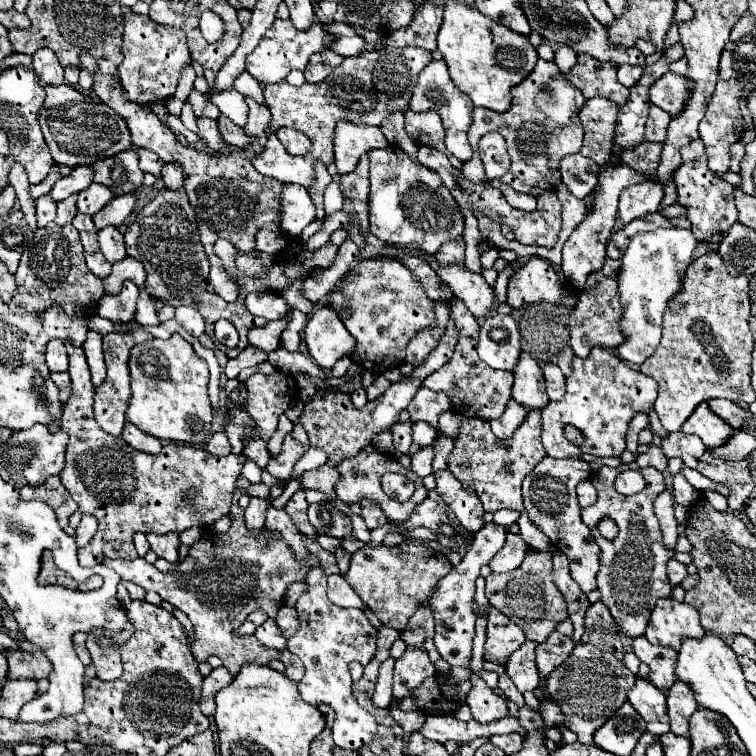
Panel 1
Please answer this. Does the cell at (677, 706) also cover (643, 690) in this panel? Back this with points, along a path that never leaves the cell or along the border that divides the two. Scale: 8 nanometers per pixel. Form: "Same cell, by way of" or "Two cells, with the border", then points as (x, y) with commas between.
Two cells, with the border (665, 692), (667, 697), (667, 710), (671, 725), (671, 732)

